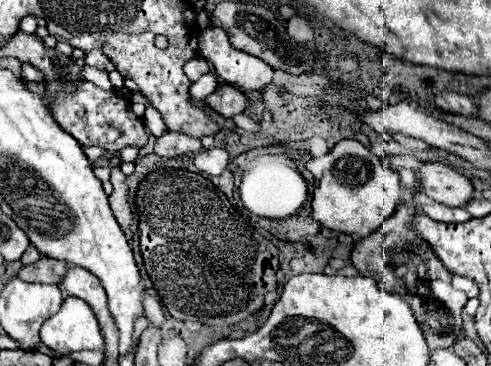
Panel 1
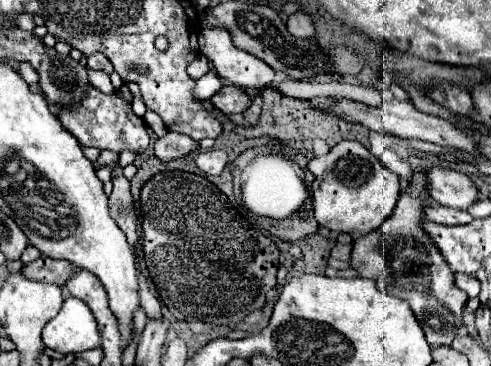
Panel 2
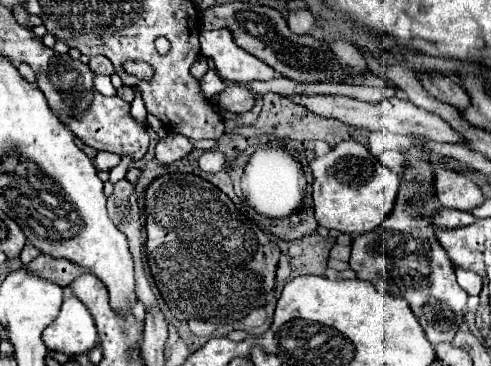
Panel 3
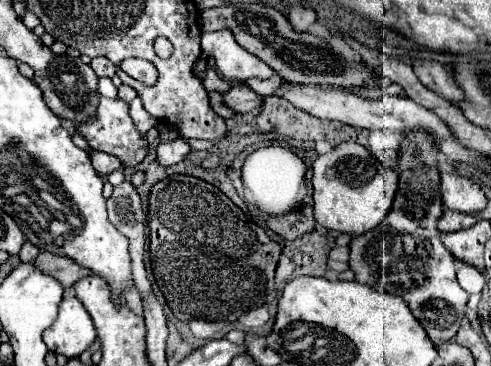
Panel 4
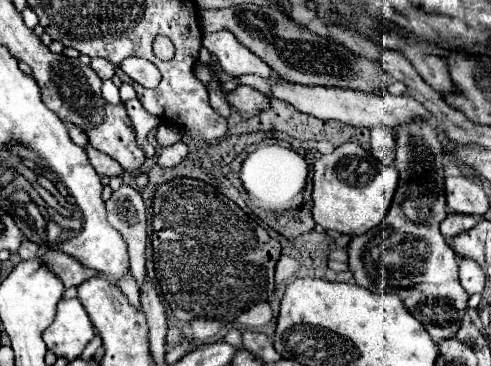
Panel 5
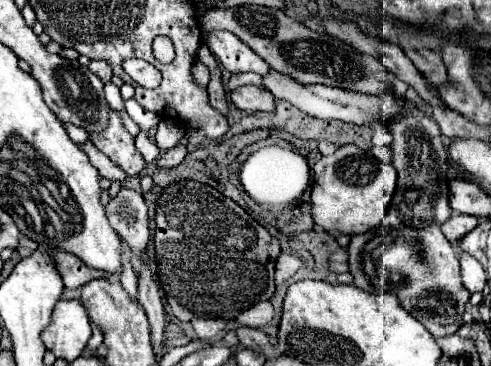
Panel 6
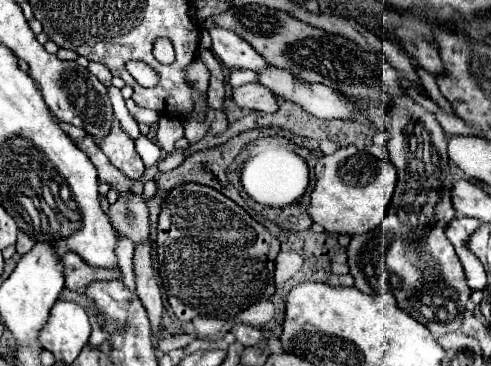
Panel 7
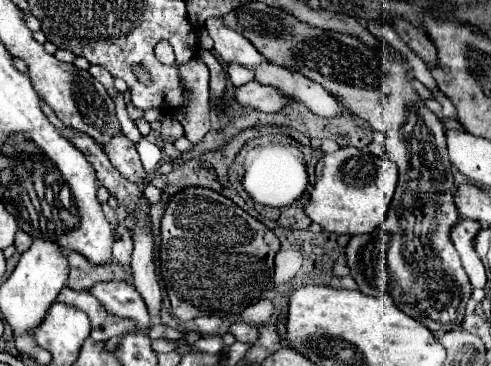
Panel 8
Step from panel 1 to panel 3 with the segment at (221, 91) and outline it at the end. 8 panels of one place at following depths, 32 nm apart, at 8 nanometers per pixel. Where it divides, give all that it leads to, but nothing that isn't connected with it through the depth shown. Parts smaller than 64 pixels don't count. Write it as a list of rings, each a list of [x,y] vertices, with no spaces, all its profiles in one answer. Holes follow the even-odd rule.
[[[230,84],[222,94],[218,94],[218,104],[234,114],[244,114],[254,108],[256,94],[252,94],[246,86]]]

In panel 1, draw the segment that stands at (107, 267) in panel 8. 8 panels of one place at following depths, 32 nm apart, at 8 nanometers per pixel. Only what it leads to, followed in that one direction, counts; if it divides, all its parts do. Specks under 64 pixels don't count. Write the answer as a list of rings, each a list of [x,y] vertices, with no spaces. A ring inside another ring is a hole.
[[[42,256],[36,264],[22,266],[18,276],[28,282],[40,282],[40,284],[60,284],[64,278],[64,272],[68,270],[68,264],[64,260],[54,260],[48,256]]]

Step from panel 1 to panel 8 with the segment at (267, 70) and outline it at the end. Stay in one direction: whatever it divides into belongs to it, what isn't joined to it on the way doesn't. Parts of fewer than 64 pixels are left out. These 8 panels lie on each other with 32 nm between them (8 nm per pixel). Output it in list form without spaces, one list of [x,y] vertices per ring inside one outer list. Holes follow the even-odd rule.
[[[208,18],[206,20],[206,30],[214,40],[214,50],[220,54],[220,58],[230,64],[238,62],[246,68],[256,68],[258,64],[264,62],[264,56],[236,30],[224,26],[222,18]]]

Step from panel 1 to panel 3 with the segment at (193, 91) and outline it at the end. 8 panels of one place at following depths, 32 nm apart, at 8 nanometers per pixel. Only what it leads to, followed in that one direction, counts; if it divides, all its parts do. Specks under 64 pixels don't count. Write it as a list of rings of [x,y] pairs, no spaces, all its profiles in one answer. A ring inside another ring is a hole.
[[[208,70],[202,78],[200,78],[200,88],[204,92],[206,98],[212,98],[214,94],[220,94],[226,88],[226,82],[220,80],[220,76],[216,74],[216,70]]]

